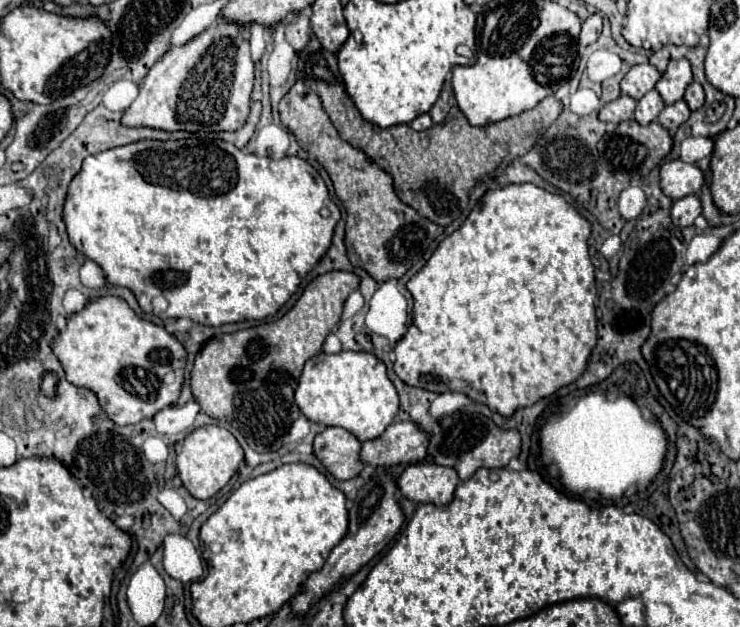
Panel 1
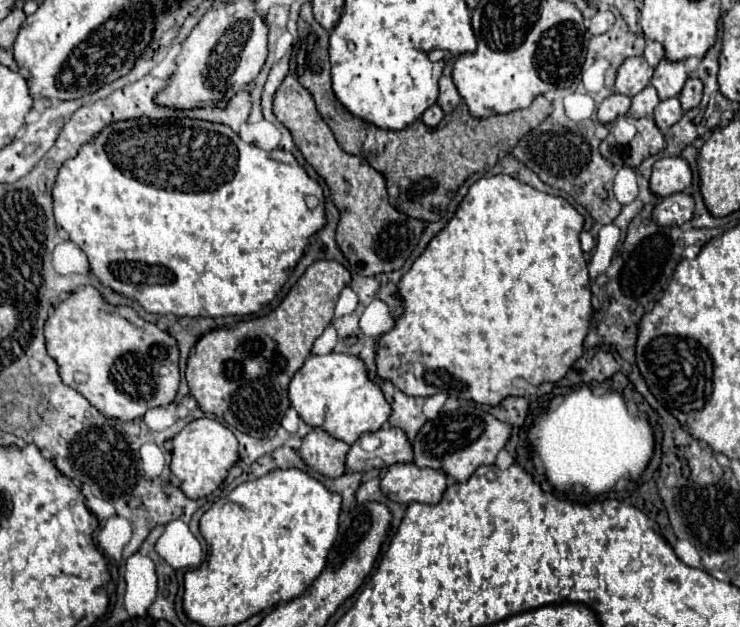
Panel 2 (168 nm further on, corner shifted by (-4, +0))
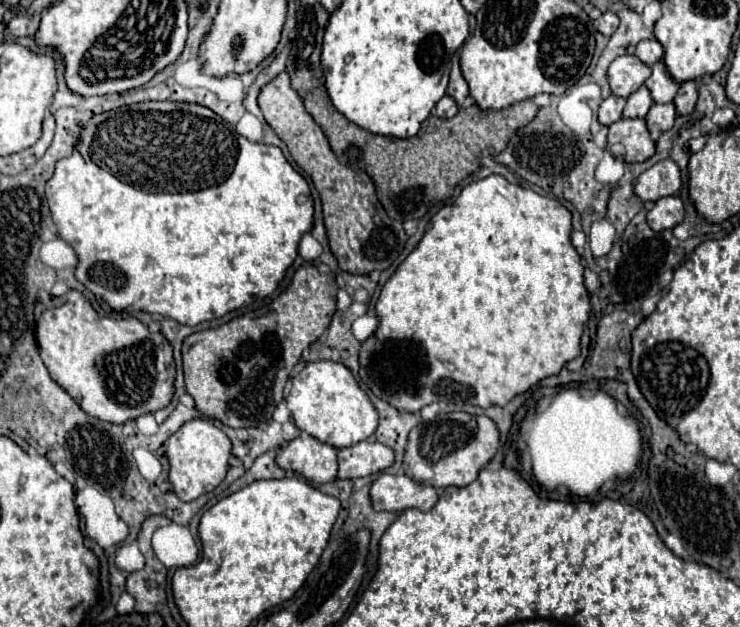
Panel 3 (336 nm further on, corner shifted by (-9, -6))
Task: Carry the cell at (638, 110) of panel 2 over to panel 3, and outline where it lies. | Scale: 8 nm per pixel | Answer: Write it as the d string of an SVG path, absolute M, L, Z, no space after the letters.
M641 87L639 91L635 91L631 97L627 97L627 107L623 111L623 117L631 117L631 119L645 119L651 105L655 101L651 99L651 93L647 91L647 87Z

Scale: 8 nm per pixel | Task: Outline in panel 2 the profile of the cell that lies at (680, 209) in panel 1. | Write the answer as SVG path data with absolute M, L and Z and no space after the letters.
M674 193L670 197L660 199L660 203L652 211L652 219L660 226L673 226L690 221L694 213L694 201L686 193Z

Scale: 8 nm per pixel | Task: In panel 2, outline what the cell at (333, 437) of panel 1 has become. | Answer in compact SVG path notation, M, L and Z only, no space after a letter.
M312 429L298 449L302 461L324 477L340 477L346 471L346 453L350 445L330 437L324 429Z

